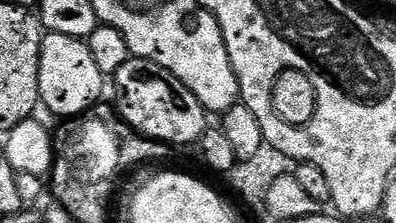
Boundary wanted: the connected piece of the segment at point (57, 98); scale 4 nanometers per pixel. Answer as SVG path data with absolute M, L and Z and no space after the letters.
M55 31L43 34L42 52L40 53L40 73L38 74L38 98L43 108L47 107L54 115L70 115L69 117L82 117L86 111L102 95L104 76L96 65L96 60L90 52L90 44L85 39L68 37L64 33Z

